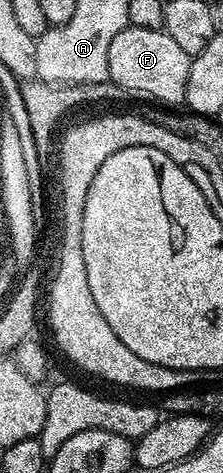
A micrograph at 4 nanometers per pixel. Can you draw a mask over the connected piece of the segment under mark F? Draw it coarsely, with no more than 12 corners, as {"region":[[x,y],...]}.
{"region":[[126,27],[109,82],[158,105],[186,102],[191,55],[166,31]]}

